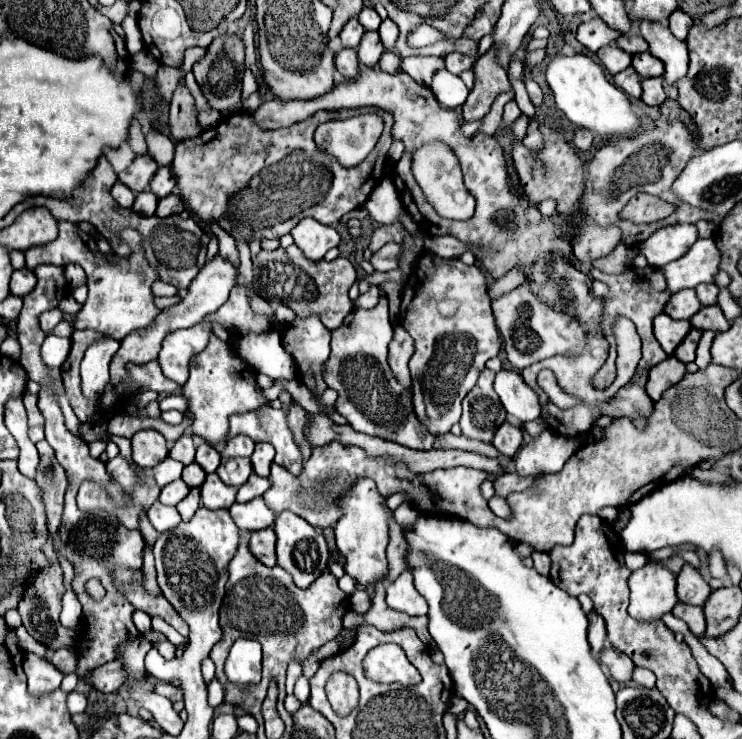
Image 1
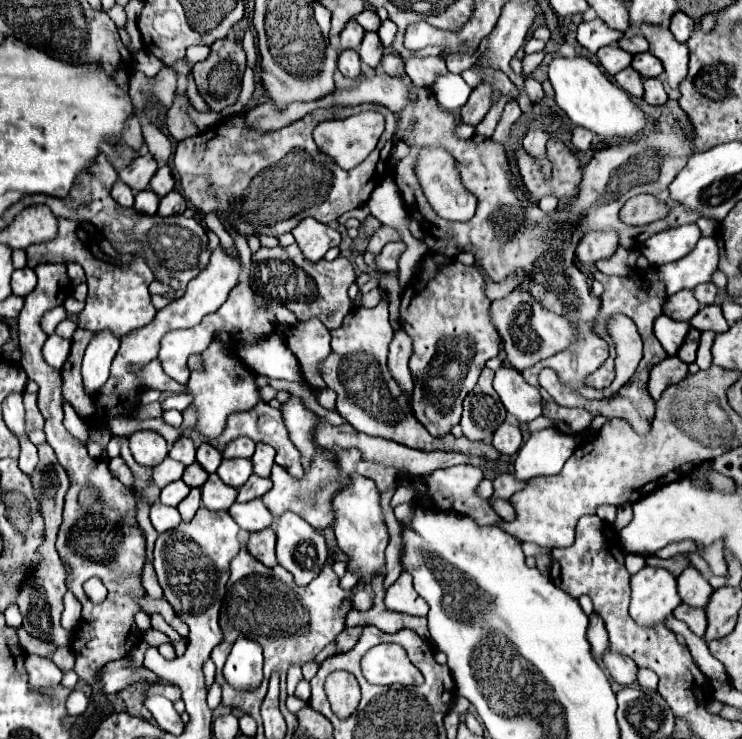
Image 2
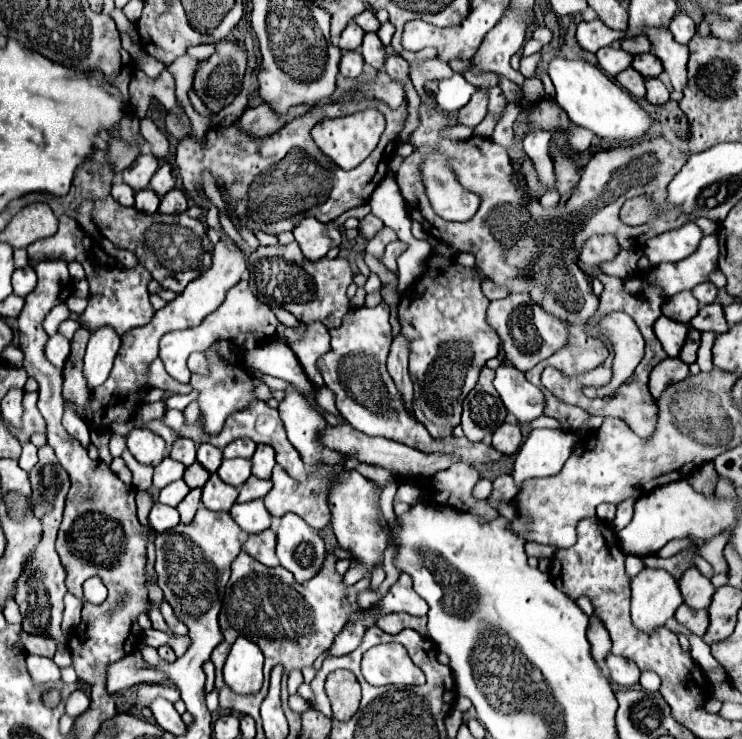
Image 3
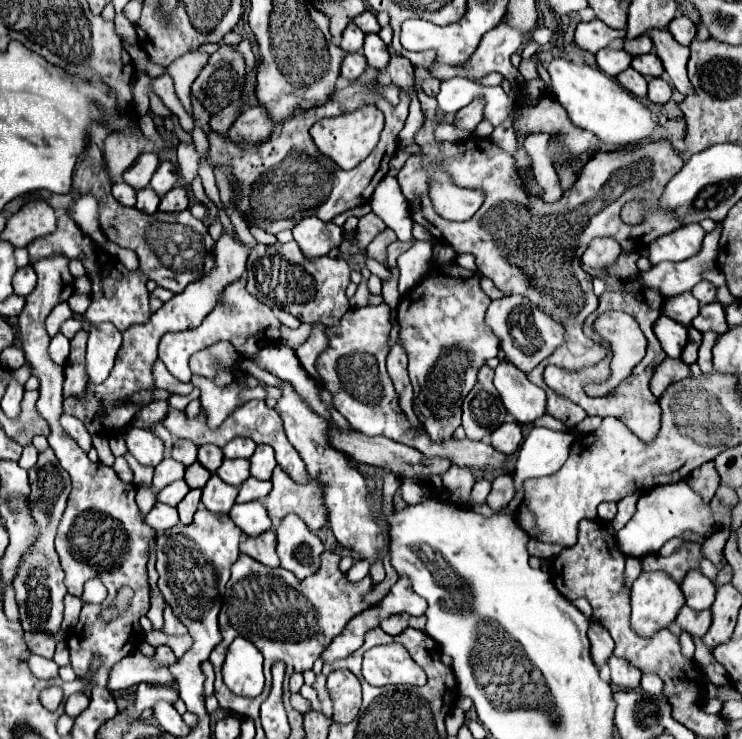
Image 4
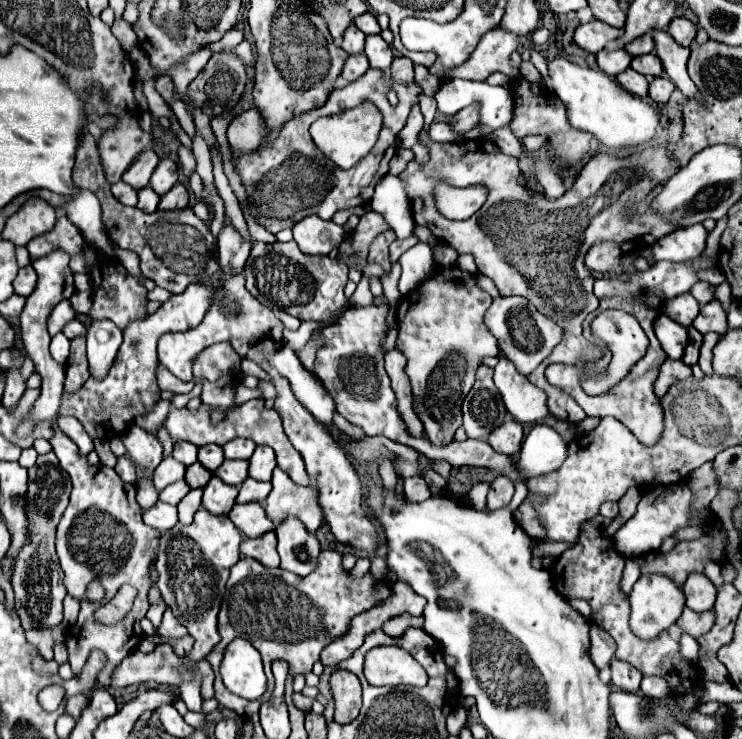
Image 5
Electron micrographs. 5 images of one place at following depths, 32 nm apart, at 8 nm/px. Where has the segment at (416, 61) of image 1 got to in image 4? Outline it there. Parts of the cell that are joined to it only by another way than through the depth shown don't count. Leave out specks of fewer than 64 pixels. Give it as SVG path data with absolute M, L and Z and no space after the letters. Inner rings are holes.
M500 22L496 28L484 34L480 40L476 52L470 56L470 60L464 66L428 66L430 74L436 78L452 78L452 76L462 76L470 80L484 78L490 72L500 72L508 80L523 84L525 79L520 76L520 72L510 64L510 56L520 48L522 44L522 32L514 30L506 22ZM414 77L414 86L417 91L417 96L421 103L421 109L427 119L432 119L437 110L437 101L435 98L430 98L427 96L424 91L422 90L420 83Z

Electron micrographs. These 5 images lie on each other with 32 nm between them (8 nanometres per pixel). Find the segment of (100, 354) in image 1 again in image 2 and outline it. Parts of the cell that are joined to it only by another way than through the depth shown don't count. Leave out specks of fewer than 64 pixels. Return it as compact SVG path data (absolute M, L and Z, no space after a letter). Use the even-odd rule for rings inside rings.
M96 332L94 338L90 340L82 362L82 378L86 392L90 396L94 396L94 392L98 392L98 388L108 380L110 364L118 348L120 348L120 340L110 332Z

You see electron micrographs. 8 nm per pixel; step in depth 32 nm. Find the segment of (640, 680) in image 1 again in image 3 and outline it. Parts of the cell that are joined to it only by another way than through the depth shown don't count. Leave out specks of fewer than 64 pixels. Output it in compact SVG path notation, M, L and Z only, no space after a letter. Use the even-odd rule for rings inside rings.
M642 672L640 686L646 692L658 692L660 690L660 678L658 678L658 674L654 674L654 672Z

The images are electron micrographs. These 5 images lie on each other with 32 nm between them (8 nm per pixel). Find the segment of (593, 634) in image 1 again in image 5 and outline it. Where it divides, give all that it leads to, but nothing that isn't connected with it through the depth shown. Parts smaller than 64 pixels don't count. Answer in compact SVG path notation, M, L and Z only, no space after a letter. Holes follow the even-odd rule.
M592 624L592 628L590 628L590 638L592 638L592 646L590 646L592 662L596 664L598 670L608 668L614 658L614 652L616 652L616 642L612 640L612 636L608 632L604 632L596 624Z

